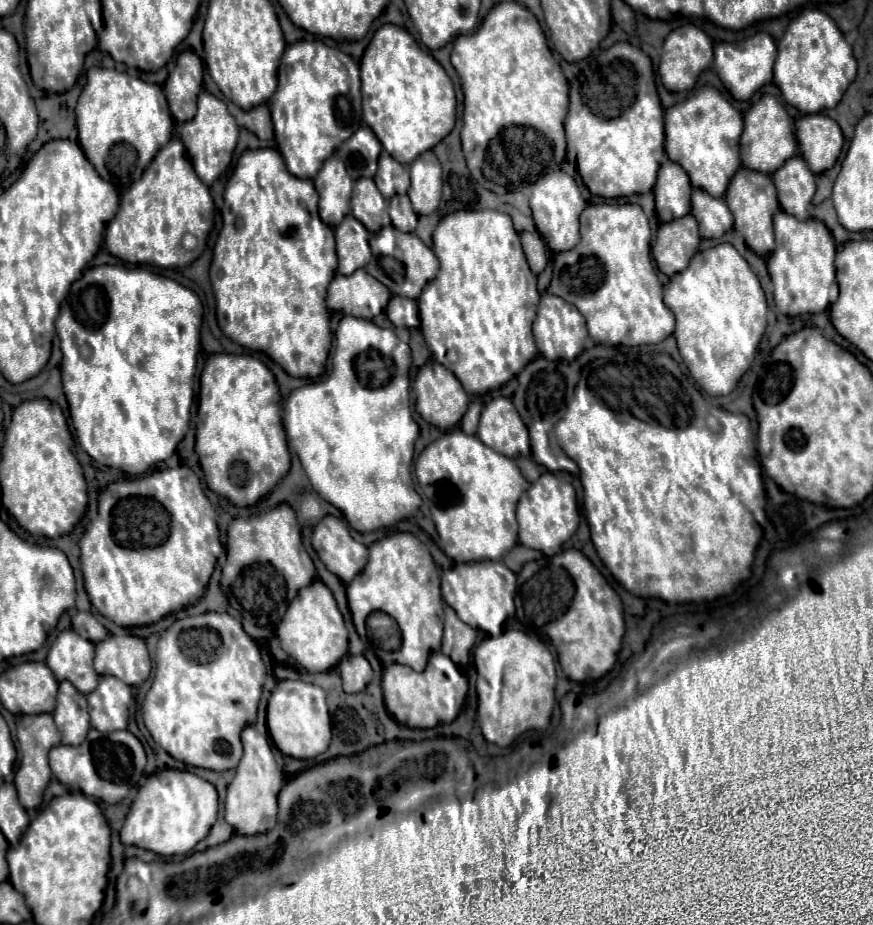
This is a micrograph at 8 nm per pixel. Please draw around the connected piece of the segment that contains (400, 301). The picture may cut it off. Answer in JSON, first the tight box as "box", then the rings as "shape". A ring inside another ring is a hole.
{"box":[386,295,420,327],"shape":[[[392,295],[388,307],[386,307],[386,315],[392,321],[394,327],[418,327],[420,319],[418,319],[418,307],[414,299],[406,299],[406,297],[398,297]]]}

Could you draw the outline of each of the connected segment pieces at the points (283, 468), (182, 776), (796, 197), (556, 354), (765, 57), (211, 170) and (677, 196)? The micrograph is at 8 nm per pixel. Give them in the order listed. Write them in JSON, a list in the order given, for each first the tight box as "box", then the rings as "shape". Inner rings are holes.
[{"box":[195,355,290,507],"shape":[[[212,355],[200,375],[195,451],[206,485],[236,507],[250,507],[288,473],[290,453],[282,427],[282,397],[274,375],[250,355]]]},{"box":[120,769,218,855],"shape":[[[164,769],[140,787],[130,813],[126,815],[120,839],[124,845],[136,845],[158,855],[186,855],[208,835],[216,821],[216,813],[218,793],[214,785],[188,771]]]},{"box":[772,155,816,219],"shape":[[[794,155],[780,167],[772,181],[778,189],[778,201],[784,211],[796,215],[796,219],[810,219],[808,207],[816,193],[814,173],[808,169],[800,155]]]},{"box":[534,293,588,361],"shape":[[[544,293],[538,305],[538,315],[534,319],[534,337],[536,337],[536,345],[538,351],[552,361],[574,361],[582,349],[584,349],[584,341],[588,337],[586,333],[586,319],[584,315],[572,307],[568,301],[552,295],[552,293]]]},{"box":[712,33,776,101],"shape":[[[756,33],[740,43],[718,43],[714,47],[712,69],[720,77],[722,85],[736,101],[748,101],[762,85],[772,81],[772,67],[776,61],[776,43],[768,33]]]},{"box":[180,93,238,185],"shape":[[[200,93],[198,111],[196,111],[194,119],[180,125],[180,141],[184,143],[200,179],[204,179],[204,183],[212,185],[228,169],[228,165],[232,161],[234,147],[238,141],[238,125],[234,121],[234,117],[228,113],[224,101],[220,101],[212,93]]]},{"box":[654,161,692,223],"shape":[[[666,161],[658,171],[658,181],[654,187],[656,213],[662,223],[680,219],[690,213],[690,193],[692,185],[686,171],[672,161]]]}]

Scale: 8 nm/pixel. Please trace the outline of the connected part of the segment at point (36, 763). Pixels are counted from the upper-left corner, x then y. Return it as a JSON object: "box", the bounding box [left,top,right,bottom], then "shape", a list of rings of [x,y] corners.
{"box":[14,713,60,809],"shape":[[[50,713],[22,715],[18,721],[18,741],[20,741],[20,749],[22,749],[22,763],[16,771],[14,785],[18,789],[18,797],[20,797],[20,803],[24,805],[24,809],[36,809],[42,803],[44,789],[52,777],[52,771],[48,767],[48,751],[52,747],[60,745],[60,731],[56,731],[56,723]]]}

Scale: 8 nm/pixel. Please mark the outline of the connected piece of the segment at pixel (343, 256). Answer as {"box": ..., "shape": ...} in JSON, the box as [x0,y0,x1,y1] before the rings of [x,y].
{"box":[334,215,370,275],"shape":[[[346,215],[344,221],[334,229],[336,233],[336,255],[338,271],[342,275],[352,275],[352,271],[364,267],[370,261],[368,231],[352,215]]]}

